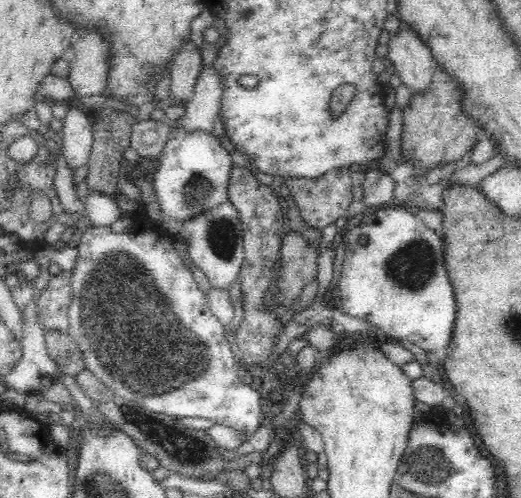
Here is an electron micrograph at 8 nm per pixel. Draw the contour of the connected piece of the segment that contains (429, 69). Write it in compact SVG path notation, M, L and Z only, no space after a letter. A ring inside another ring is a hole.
M405 23L400 25L399 33L390 39L387 58L393 64L395 75L413 94L424 94L434 76L435 61L430 48Z

